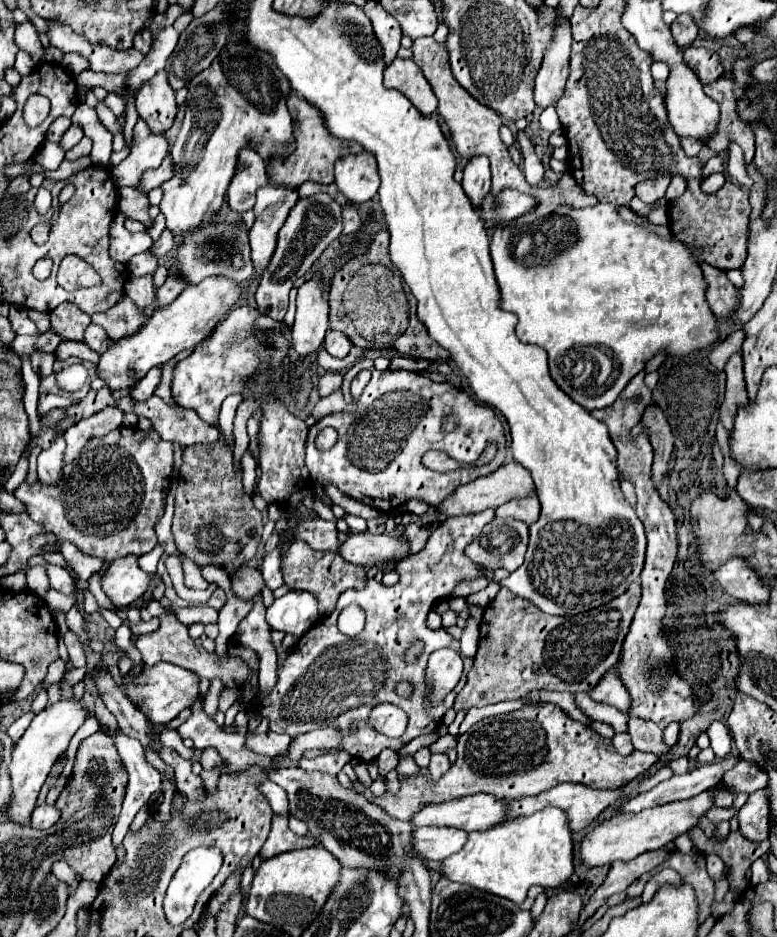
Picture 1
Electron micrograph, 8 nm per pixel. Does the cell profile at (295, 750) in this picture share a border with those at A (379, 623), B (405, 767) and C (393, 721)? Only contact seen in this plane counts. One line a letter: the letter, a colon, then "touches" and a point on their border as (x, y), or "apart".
A: touches (340, 737)
B: apart
C: apart

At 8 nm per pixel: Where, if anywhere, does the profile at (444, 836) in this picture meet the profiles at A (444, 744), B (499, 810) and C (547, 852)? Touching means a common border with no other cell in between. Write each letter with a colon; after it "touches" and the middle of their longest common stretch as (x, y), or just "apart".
A: apart
B: touches (443, 826)
C: touches (457, 850)

